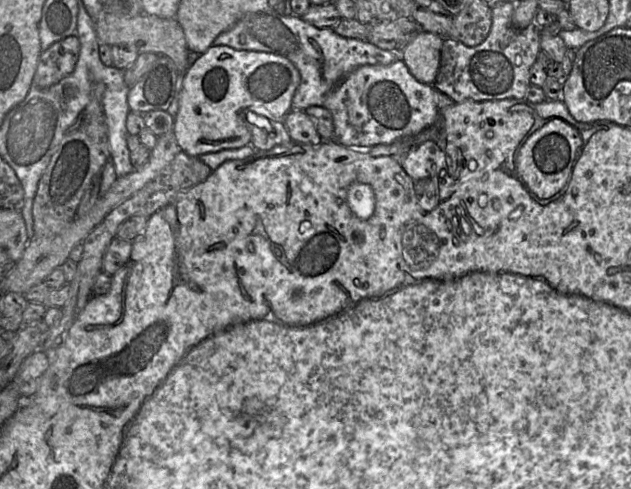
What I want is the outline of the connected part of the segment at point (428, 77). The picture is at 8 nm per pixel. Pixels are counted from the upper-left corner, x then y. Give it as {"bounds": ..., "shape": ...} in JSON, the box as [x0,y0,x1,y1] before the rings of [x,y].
{"bounds":[398,32,444,85],"shape":[[[421,32],[398,55],[409,72],[424,84],[432,85],[439,71],[444,38],[430,32]]]}

